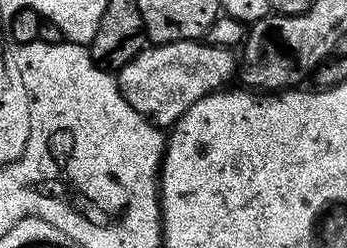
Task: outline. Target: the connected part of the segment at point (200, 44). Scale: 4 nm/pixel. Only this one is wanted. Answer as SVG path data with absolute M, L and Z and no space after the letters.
M200 39L174 41L164 45L152 44L150 47L145 47L136 57L129 59L129 63L125 63L125 67L118 69L117 80L125 103L129 103L129 107L133 107L133 111L137 111L146 121L151 121L155 125L170 127L181 119L181 115L185 115L185 111L189 111L189 107L193 107L193 103L197 103L197 99L224 88L230 82L227 80L234 73L236 76L236 50L208 45L206 40Z

